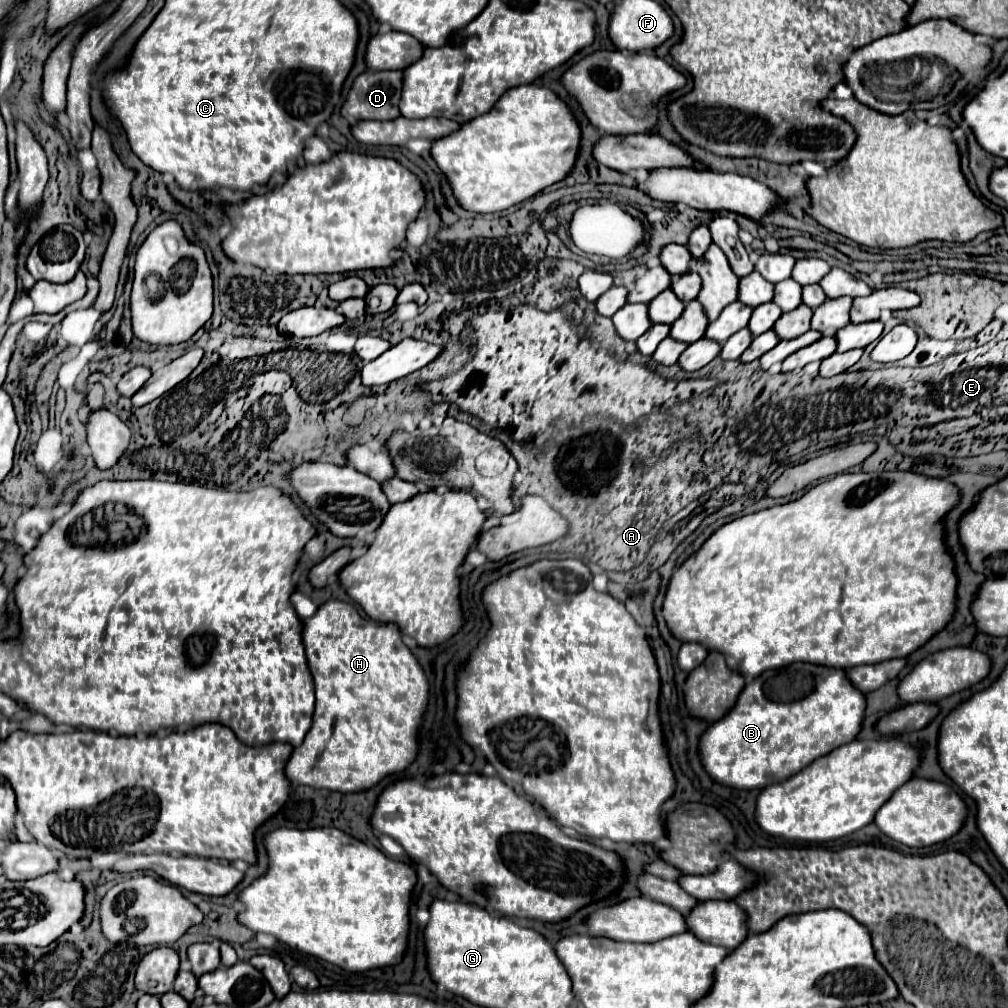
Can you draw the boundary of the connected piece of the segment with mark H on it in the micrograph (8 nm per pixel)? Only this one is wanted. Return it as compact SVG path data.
M330 600L324 606L318 608L318 612L304 620L304 648L306 648L306 658L308 658L308 666L310 672L314 676L314 684L316 684L316 712L314 712L314 724L310 728L310 732L306 734L302 746L294 748L288 766L286 766L286 776L292 780L292 784L306 784L312 788L326 788L326 790L336 790L336 792L362 792L362 790L370 790L374 788L380 780L384 780L390 774L396 772L404 772L418 756L420 744L418 744L418 734L424 722L424 714L428 708L428 678L422 670L422 666L418 664L416 656L408 650L408 646L402 642L402 636L398 632L398 628L394 628L392 624L382 624L382 622L374 622L364 618L356 606L348 604L348 602L340 602L340 600Z

